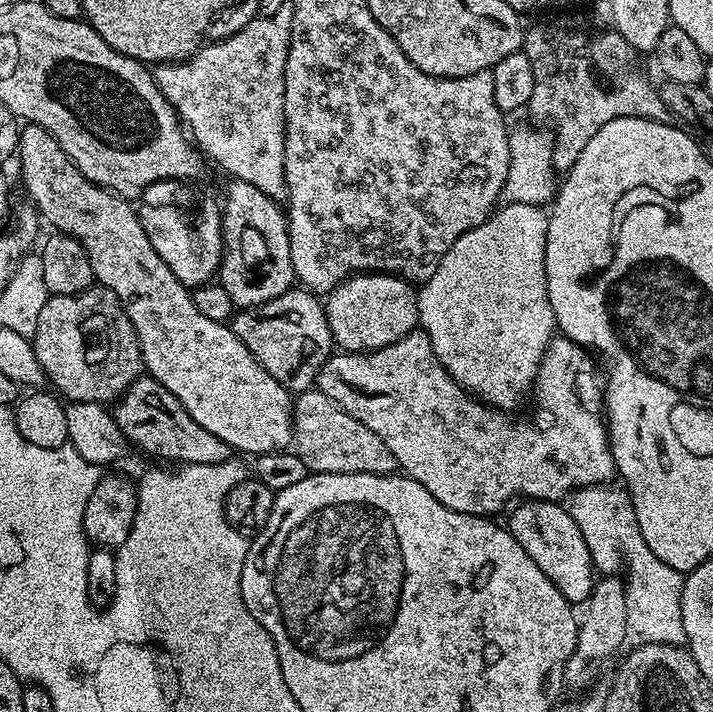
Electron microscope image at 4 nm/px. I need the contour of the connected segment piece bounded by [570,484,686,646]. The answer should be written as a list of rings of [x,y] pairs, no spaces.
[[[594,484],[587,488],[577,488],[571,493],[570,511],[574,522],[578,522],[578,530],[582,530],[582,538],[586,538],[586,546],[592,555],[592,566],[600,574],[616,574],[625,564],[628,567],[626,577],[626,636],[627,643],[632,646],[641,644],[679,644],[686,641],[686,626],[682,626],[682,590],[684,576],[678,570],[666,566],[650,546],[642,538],[642,530],[638,530],[638,518],[634,514],[632,497],[623,487]]]

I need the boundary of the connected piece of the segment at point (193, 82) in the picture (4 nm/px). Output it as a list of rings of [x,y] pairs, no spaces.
[[[284,3],[274,14],[269,16],[257,15],[256,19],[250,21],[242,30],[238,30],[232,36],[225,36],[222,40],[208,42],[197,51],[196,55],[189,56],[174,64],[161,64],[155,69],[156,85],[162,90],[162,94],[170,102],[170,106],[176,111],[180,123],[190,133],[191,139],[205,157],[208,156],[224,172],[229,172],[232,180],[250,182],[250,186],[258,186],[262,194],[266,194],[271,200],[280,202],[285,199],[284,191],[284,71],[286,70],[286,58],[288,47],[292,41],[292,23],[294,22],[294,10],[291,3]]]

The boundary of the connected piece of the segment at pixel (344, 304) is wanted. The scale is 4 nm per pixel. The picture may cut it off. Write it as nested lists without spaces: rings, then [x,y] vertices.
[[[386,272],[349,275],[327,293],[323,301],[326,322],[332,331],[333,345],[346,352],[373,352],[375,348],[390,346],[406,334],[417,331],[420,322],[420,311],[416,305],[417,295],[417,289],[403,276],[393,276]]]

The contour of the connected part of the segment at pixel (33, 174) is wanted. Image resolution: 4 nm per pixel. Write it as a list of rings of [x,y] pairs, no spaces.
[[[25,123],[20,130],[20,147],[18,149],[18,161],[20,160],[20,176],[24,179],[24,186],[28,190],[28,197],[34,205],[37,212],[45,221],[48,220],[53,224],[57,233],[65,236],[72,236],[86,250],[86,254],[90,258],[90,266],[92,267],[92,275],[103,287],[114,290],[114,294],[118,294],[118,298],[122,302],[122,306],[126,310],[126,314],[130,318],[130,322],[134,326],[134,330],[138,334],[138,342],[140,349],[144,355],[144,366],[147,375],[153,376],[162,386],[166,386],[166,390],[170,390],[170,394],[174,394],[174,398],[178,398],[178,402],[182,402],[182,406],[187,410],[194,422],[198,422],[198,426],[202,426],[204,430],[210,430],[210,434],[214,434],[214,438],[222,438],[228,444],[229,449],[240,452],[252,452],[251,454],[259,454],[261,452],[283,452],[293,443],[292,438],[292,402],[293,397],[288,389],[283,388],[277,380],[270,378],[270,374],[266,374],[266,370],[262,370],[262,366],[254,358],[254,354],[250,354],[250,350],[246,350],[246,346],[242,346],[239,338],[232,333],[231,327],[227,323],[219,324],[214,322],[214,318],[206,318],[199,312],[198,306],[194,306],[192,294],[189,289],[185,288],[182,282],[178,282],[178,278],[174,278],[174,274],[170,270],[170,266],[166,266],[166,262],[162,262],[162,258],[158,258],[158,250],[154,250],[154,246],[150,246],[150,238],[146,238],[146,230],[142,230],[142,222],[135,207],[131,208],[129,201],[123,196],[117,196],[115,192],[109,192],[101,184],[90,182],[82,174],[82,170],[78,170],[78,166],[74,166],[74,162],[66,154],[66,150],[62,150],[58,146],[56,139],[49,134],[47,130],[40,124]]]

